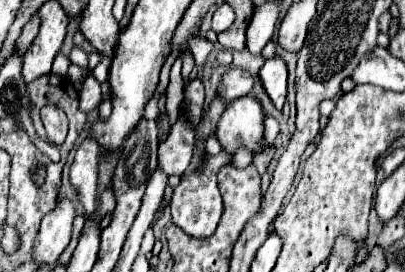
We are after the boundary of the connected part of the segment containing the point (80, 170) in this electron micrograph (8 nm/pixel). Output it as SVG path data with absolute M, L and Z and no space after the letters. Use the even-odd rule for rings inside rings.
M87 138L71 164L69 180L71 186L79 192L79 200L85 206L85 210L91 214L95 210L95 200L97 200L97 172L99 172L99 160L101 160L101 150L99 144L91 138Z

